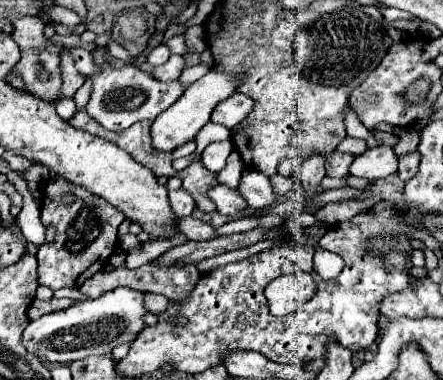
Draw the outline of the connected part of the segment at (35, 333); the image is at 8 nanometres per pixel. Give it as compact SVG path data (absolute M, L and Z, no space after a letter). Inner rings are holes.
M115 288L99 298L81 300L61 312L49 312L37 320L31 320L23 330L21 344L29 348L29 354L37 354L41 360L51 364L75 362L89 356L107 356L119 344L133 342L145 328L145 316L149 310L143 302L145 294L133 288ZM63 334L63 344L57 344L57 336Z

